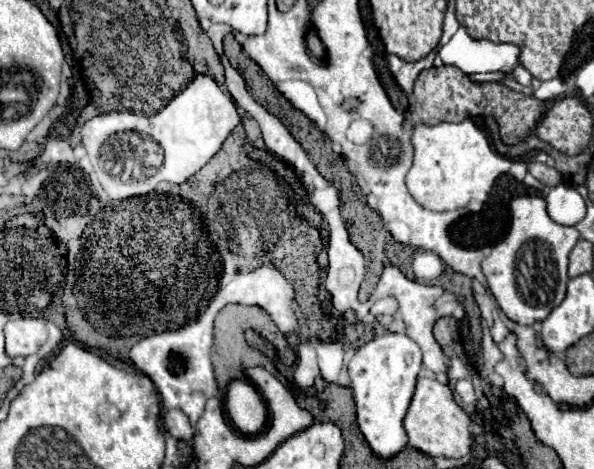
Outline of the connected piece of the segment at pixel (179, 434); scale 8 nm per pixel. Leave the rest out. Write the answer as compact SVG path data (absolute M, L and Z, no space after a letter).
M170 409L164 415L164 427L174 439L180 441L190 441L196 435L196 429L190 425L188 417L180 409Z

